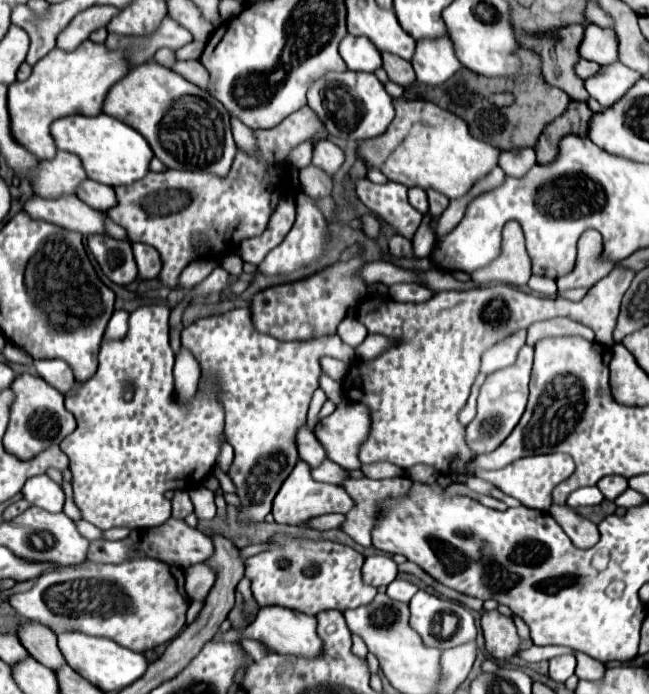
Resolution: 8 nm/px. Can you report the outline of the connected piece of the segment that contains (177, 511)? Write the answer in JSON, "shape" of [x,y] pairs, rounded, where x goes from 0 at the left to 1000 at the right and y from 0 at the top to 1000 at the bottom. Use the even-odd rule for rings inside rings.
{"shape":[[[273,706],[267,720],[263,720],[263,729],[267,729],[267,744],[270,746],[285,746],[288,741],[297,738],[297,726],[291,720],[288,706]]]}

